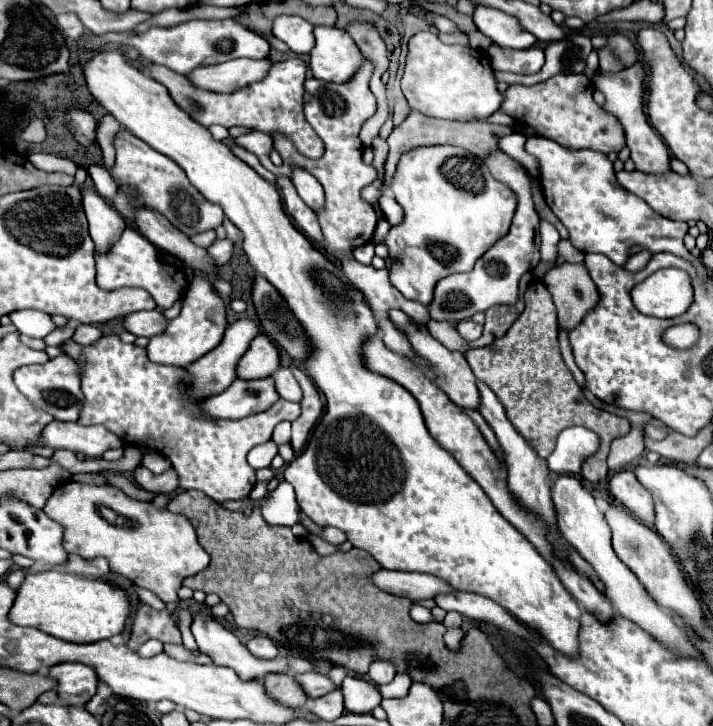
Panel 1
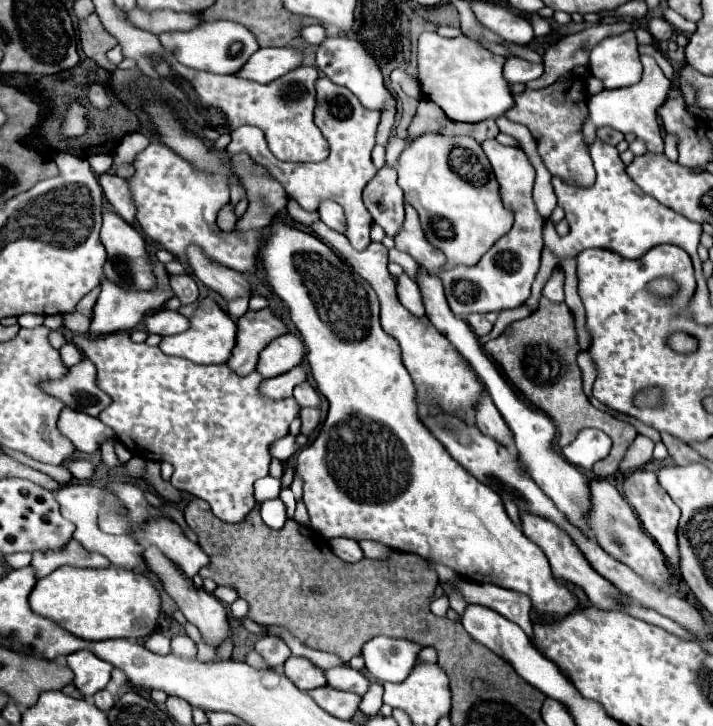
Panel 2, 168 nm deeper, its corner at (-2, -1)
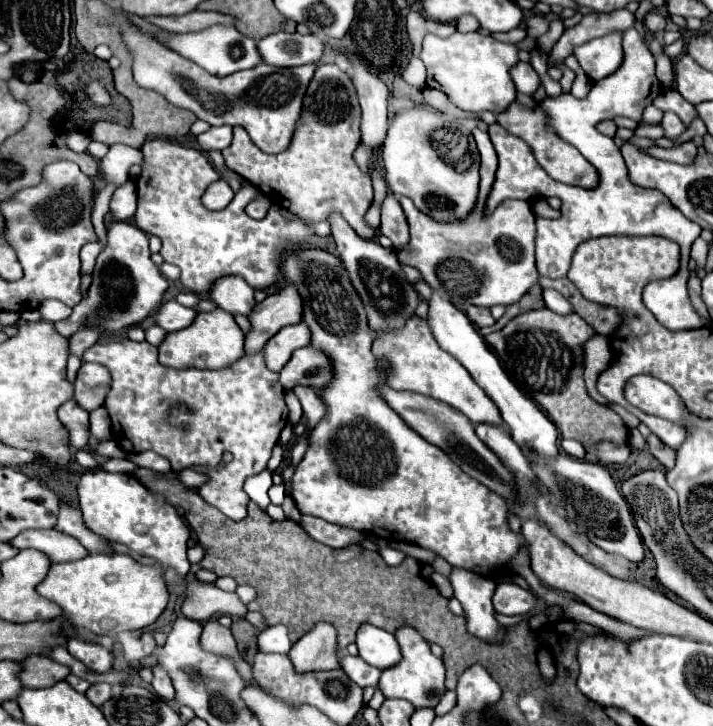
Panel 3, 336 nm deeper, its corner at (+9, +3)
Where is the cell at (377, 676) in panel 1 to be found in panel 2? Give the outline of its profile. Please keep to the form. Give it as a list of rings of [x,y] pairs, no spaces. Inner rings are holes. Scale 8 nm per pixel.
[[[378,635],[362,647],[362,655],[366,659],[366,669],[376,681],[400,683],[410,675],[420,649],[422,645],[414,641]]]

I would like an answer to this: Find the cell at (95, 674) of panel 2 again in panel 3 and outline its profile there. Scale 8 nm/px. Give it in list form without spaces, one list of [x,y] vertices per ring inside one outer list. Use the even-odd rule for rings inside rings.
[[[69,639],[67,649],[75,659],[79,659],[83,665],[87,665],[89,671],[93,671],[93,673],[107,673],[111,669],[113,655],[97,643],[87,643],[81,639]]]

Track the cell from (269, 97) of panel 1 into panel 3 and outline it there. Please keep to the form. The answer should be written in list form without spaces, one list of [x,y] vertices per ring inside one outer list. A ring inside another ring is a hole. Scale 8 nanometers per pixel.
[[[117,23],[117,29],[131,53],[133,77],[137,85],[159,91],[167,101],[189,109],[197,119],[209,123],[211,127],[239,125],[247,129],[251,141],[269,155],[283,153],[291,145],[295,123],[301,117],[303,97],[315,73],[315,65],[299,65],[289,69],[257,65],[253,69],[237,71],[229,77],[215,77],[205,73],[205,69],[191,63],[189,59],[179,57],[153,37],[147,37],[135,25]]]

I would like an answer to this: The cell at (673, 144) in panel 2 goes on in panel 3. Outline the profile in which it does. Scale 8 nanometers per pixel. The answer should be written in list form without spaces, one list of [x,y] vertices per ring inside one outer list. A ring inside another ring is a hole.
[[[665,113],[665,117],[663,117],[663,121],[661,121],[661,127],[663,127],[663,131],[665,131],[665,137],[667,139],[677,139],[681,133],[685,133],[687,131],[687,125],[675,115],[675,113]]]

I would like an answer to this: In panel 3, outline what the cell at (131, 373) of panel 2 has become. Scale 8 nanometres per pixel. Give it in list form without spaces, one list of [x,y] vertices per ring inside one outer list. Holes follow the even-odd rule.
[[[129,339],[123,341],[109,341],[109,343],[95,343],[89,347],[81,361],[95,361],[109,369],[111,373],[111,391],[103,407],[107,409],[113,425],[121,431],[121,445],[127,453],[141,453],[141,451],[155,451],[157,455],[169,459],[173,471],[203,467],[205,475],[209,477],[207,483],[197,487],[197,493],[215,509],[219,509],[225,517],[233,521],[241,521],[247,515],[247,493],[243,491],[243,481],[249,475],[261,473],[267,467],[271,457],[271,449],[275,447],[281,429],[287,423],[287,407],[283,401],[285,391],[277,385],[277,373],[269,371],[263,363],[263,353],[253,357],[241,357],[239,361],[223,367],[223,369],[175,369],[165,367],[157,359],[157,347],[149,345],[147,341],[135,343]],[[163,403],[179,403],[183,405],[189,415],[185,427],[175,427],[171,423],[171,415],[163,409]],[[229,451],[233,459],[227,465],[221,465],[223,453]]]

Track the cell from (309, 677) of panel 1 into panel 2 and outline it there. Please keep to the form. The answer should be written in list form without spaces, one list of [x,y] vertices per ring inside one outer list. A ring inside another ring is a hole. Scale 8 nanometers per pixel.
[[[338,665],[336,669],[328,669],[326,677],[328,677],[328,685],[358,695],[364,695],[370,687],[370,679],[362,671],[352,669],[350,665]]]

